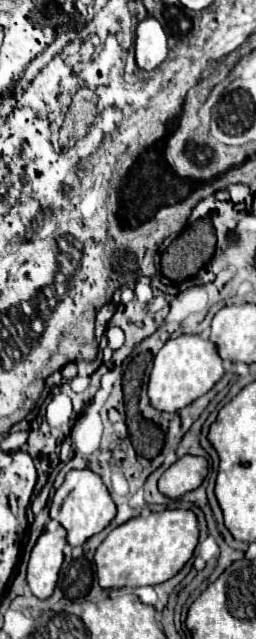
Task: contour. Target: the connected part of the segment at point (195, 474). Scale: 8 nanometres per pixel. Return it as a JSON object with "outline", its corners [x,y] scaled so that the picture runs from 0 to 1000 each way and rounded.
{"outline":[[[719,712],[680,728],[664,728],[617,750],[617,765],[672,781],[781,762],[813,740],[813,721],[773,712]]]}

